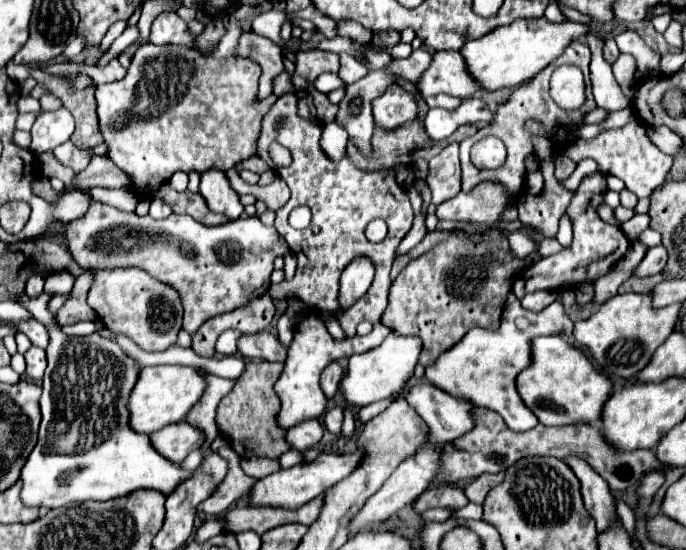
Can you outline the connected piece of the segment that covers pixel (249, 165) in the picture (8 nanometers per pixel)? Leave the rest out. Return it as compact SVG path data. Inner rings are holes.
M252 157L236 165L236 169L240 172L243 169L249 169L253 172L264 172L269 169L267 164L258 157Z

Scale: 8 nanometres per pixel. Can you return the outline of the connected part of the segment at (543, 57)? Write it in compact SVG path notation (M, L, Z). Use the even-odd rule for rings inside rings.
M545 17L515 19L511 25L495 27L481 39L465 43L461 55L465 57L471 75L475 75L475 79L479 79L479 83L483 83L487 91L497 91L531 81L549 63L553 63L569 47L571 41L587 35L589 31L591 27L587 23L573 23L573 21L551 23Z

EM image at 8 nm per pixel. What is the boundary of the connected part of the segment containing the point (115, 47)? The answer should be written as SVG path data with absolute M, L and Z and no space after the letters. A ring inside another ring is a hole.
M133 25L133 27L127 27L127 31L111 45L111 49L109 49L109 53L101 59L101 61L97 61L97 65L105 65L105 63L109 63L109 59L113 59L115 55L119 55L121 51L125 51L131 43L135 43L139 39L139 29L137 29L137 25Z

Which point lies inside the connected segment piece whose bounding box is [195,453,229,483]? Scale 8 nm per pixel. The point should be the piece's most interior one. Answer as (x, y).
(215, 463)

